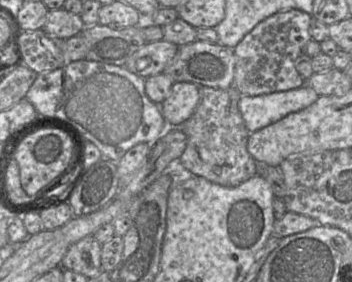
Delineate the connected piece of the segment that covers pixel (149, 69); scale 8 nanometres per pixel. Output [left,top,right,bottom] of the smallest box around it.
[125,40,179,79]

